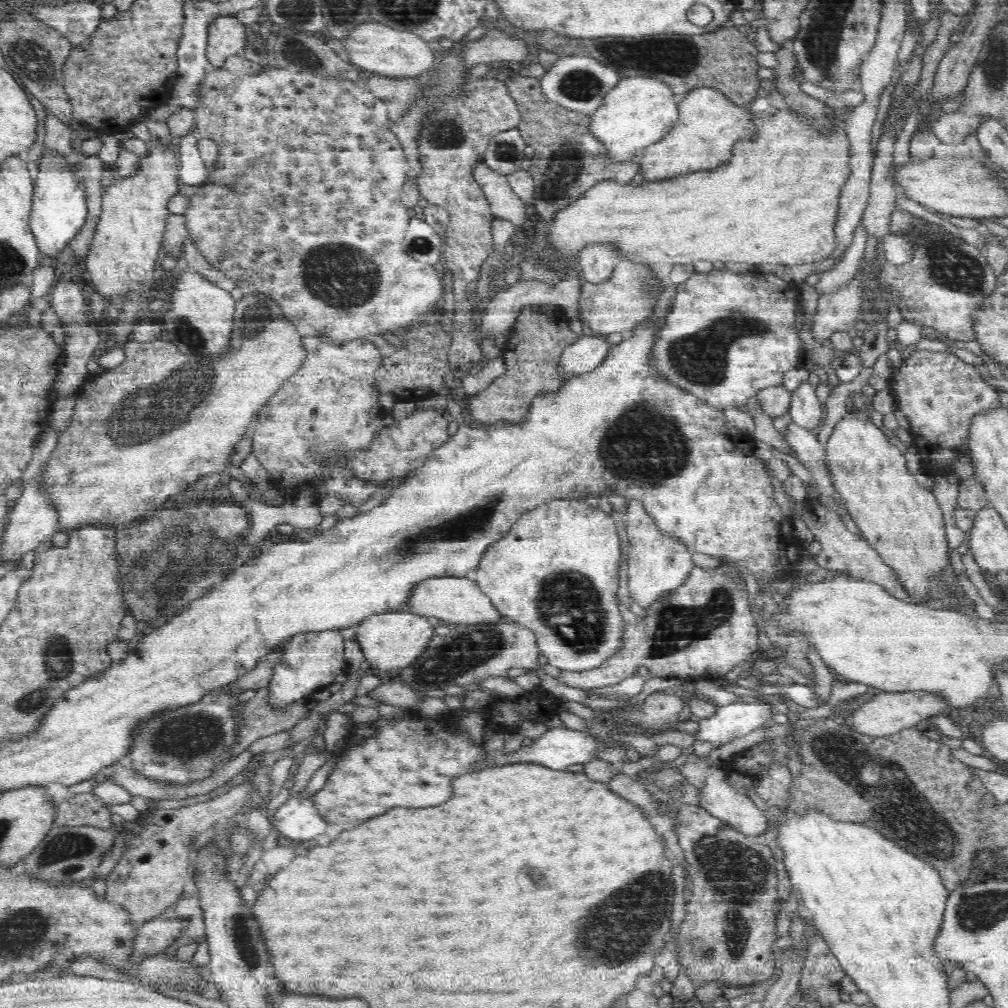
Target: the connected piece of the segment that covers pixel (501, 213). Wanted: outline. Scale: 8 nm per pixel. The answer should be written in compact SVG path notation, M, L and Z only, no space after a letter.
M485 162L474 167L474 178L491 206L492 214L503 218L516 226L526 226L525 202L511 189L507 175L492 170Z

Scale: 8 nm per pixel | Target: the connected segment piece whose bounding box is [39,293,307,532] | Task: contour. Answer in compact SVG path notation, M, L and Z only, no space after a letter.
M250 293L245 297L243 296L240 302L237 302L233 314L232 350L225 357L188 357L181 354L170 342L161 338L153 342L128 340L126 344L122 345L126 358L120 365L112 369L105 369L103 373L98 374L97 378L83 384L78 393L69 425L59 435L55 451L47 460L48 464L44 464L44 468L41 468L41 470L44 470L44 476L41 478L39 492L42 492L43 496L46 496L47 500L51 502L51 508L55 509L56 516L60 516L60 526L66 528L66 531L69 532L74 531L74 528L86 526L86 524L108 526L109 524L128 522L133 519L138 520L146 512L168 502L169 497L182 492L186 489L186 486L193 484L198 478L204 477L210 472L222 471L226 474L226 478L234 477L240 480L245 488L254 488L254 490L260 492L259 489L253 486L242 469L229 466L229 455L234 448L234 444L238 444L247 433L248 428L254 425L259 410L268 403L268 400L284 384L292 380L293 374L298 372L303 364L307 356L304 346L304 333L285 318L284 311L277 302L264 298L258 293Z

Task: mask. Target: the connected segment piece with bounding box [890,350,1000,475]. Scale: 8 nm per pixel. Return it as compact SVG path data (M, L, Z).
M914 351L904 366L892 373L890 389L896 394L897 408L910 422L912 444L922 456L921 462L939 475L958 459L956 448L969 441L973 418L1000 409L996 388L986 384L974 366L949 352Z

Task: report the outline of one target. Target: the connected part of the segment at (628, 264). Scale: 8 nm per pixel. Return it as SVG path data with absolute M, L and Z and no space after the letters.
M624 259L601 283L591 283L582 279L578 312L583 326L587 326L593 335L623 334L634 330L644 319L650 318L650 314L653 312L651 303L655 302L655 297L644 293L643 289L639 288L639 284L647 278L647 275L650 275L650 265L642 265L636 260Z

